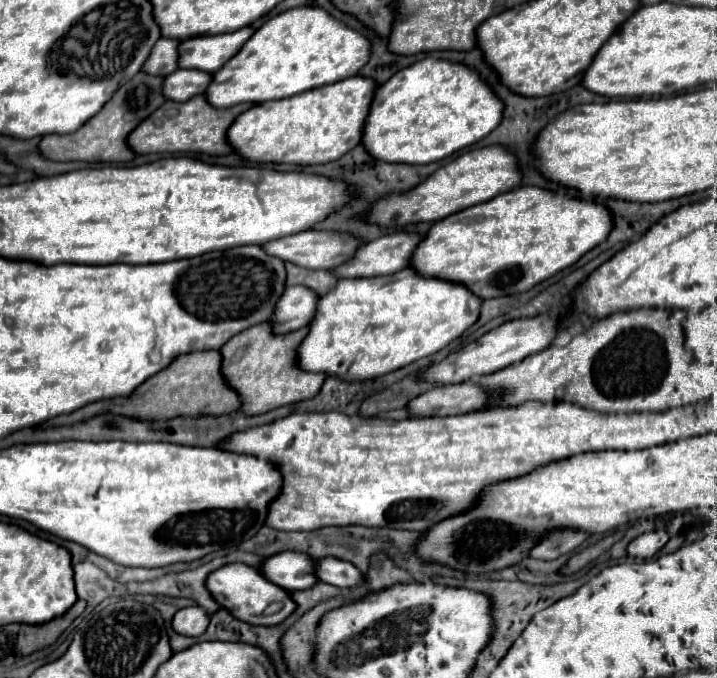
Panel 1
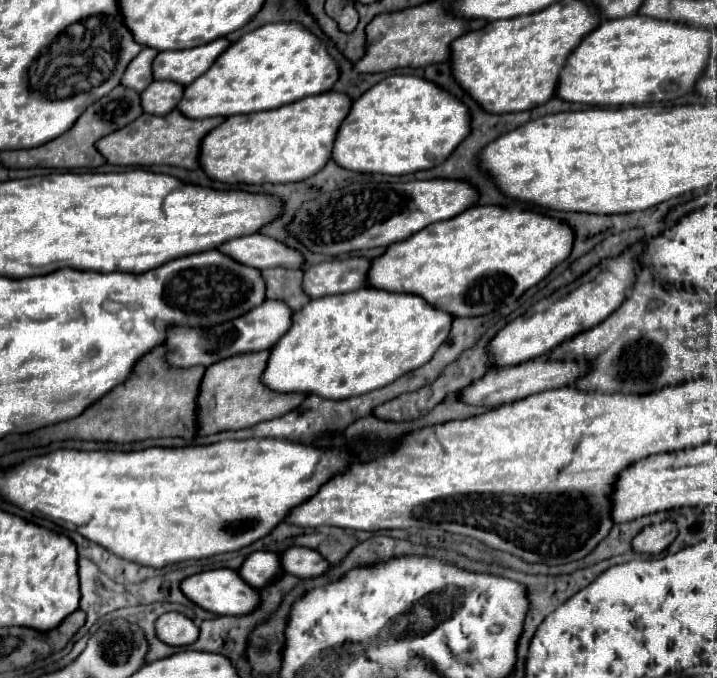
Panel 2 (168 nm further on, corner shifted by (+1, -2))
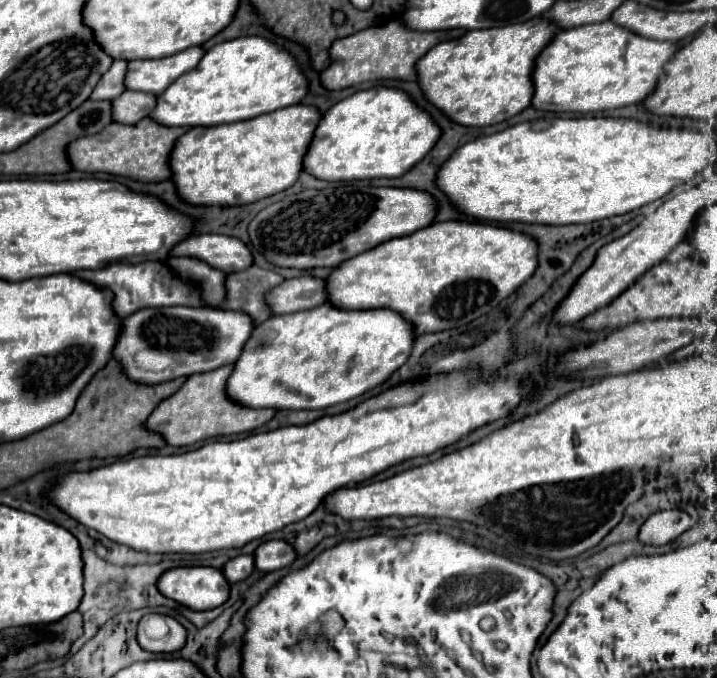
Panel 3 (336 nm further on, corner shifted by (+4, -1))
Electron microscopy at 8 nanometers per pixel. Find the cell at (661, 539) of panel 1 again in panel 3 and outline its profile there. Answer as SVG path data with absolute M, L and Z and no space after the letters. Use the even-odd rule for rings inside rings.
M683 511L653 513L639 529L639 541L645 545L665 545L691 527L691 517Z

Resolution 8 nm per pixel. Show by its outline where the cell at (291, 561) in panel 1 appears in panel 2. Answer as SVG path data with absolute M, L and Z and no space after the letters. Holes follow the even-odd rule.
M252 552L238 568L238 574L244 582L248 582L248 586L260 590L260 586L266 586L282 574L280 558L272 552Z

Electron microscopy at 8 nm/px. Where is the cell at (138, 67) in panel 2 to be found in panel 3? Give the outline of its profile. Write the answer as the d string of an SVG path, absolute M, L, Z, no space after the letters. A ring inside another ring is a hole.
M125 59L113 61L109 73L105 73L105 77L99 81L99 85L93 91L91 99L115 99L123 91L127 91L125 73L127 73L127 61Z

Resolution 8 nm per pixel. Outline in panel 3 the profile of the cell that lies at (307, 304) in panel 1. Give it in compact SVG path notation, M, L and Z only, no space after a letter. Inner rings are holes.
M147 307L147 309L139 309L133 315L125 317L123 331L121 331L121 337L117 341L117 347L115 347L113 355L121 361L129 379L133 379L137 383L163 383L163 381L171 381L171 379L177 379L177 377L183 377L183 375L213 371L217 367L235 363L239 359L243 347L245 347L245 341L253 335L253 329L255 329L255 323L245 313L229 313L229 311L211 309L211 307ZM141 349L157 349L157 351L173 357L175 365L169 365L163 371L141 369L135 363L135 355Z

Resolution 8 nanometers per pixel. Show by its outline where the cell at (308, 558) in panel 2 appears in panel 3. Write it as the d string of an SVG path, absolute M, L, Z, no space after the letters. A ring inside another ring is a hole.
M265 541L255 551L255 567L263 573L289 567L297 559L297 551L285 541Z

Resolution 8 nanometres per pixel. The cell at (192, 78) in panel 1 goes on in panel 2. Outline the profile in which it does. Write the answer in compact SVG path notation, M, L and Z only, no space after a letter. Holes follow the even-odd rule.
M152 82L140 94L140 104L146 114L164 116L176 108L182 98L182 86L176 82Z

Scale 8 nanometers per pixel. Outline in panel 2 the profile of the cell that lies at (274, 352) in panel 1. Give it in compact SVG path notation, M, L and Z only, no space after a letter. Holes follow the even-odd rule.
M268 350L238 354L206 368L200 384L198 400L196 400L198 406L196 436L210 436L226 430L242 430L242 428L256 426L264 420L272 420L288 414L288 410L294 410L306 398L306 394L278 394L268 390L260 382L260 374L266 366L266 360L268 360Z

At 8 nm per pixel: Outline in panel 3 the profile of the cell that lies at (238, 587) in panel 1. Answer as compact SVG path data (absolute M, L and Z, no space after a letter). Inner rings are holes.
M175 567L159 577L161 593L193 611L207 611L229 599L231 585L223 571L213 567Z

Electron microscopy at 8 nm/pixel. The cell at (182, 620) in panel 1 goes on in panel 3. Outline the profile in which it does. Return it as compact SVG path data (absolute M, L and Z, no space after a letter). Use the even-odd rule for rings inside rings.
M145 615L139 621L137 641L145 651L173 653L185 645L187 629L169 615L163 615L163 621L155 621L153 615Z

